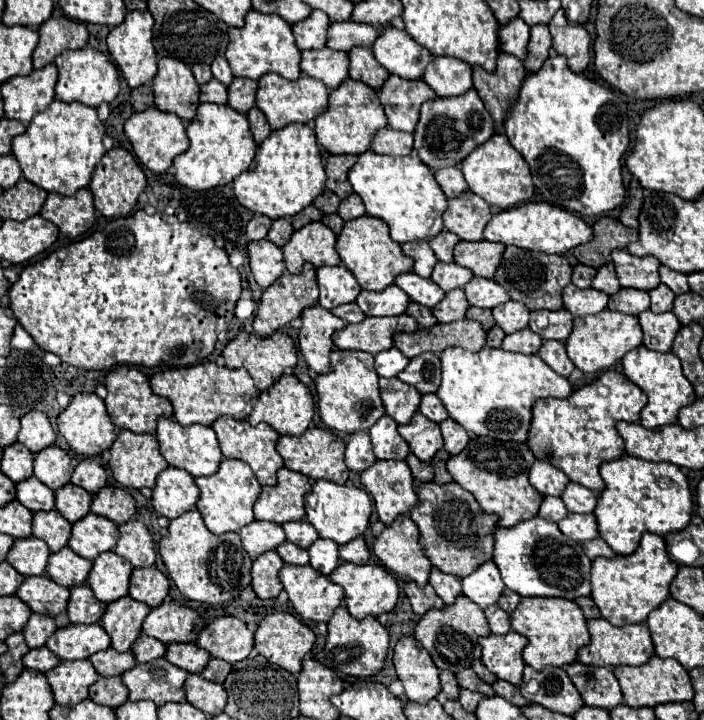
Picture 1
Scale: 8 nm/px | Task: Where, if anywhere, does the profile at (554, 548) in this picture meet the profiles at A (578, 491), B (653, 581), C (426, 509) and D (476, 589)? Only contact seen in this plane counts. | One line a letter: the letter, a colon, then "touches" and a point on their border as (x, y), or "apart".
A: apart
B: touches (590, 578)
C: touches (493, 543)
D: touches (499, 572)

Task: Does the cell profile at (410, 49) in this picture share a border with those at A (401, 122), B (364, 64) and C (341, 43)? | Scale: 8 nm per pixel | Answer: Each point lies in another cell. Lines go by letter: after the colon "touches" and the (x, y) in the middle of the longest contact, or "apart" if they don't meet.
A: touches (404, 78)
B: touches (378, 62)
C: touches (376, 38)

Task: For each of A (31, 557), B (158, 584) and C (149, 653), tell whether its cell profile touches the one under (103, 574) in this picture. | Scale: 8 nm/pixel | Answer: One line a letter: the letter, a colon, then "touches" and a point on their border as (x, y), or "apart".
A: apart
B: touches (129, 581)
C: apart

